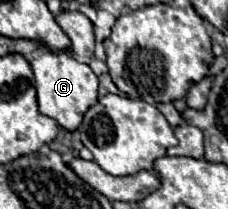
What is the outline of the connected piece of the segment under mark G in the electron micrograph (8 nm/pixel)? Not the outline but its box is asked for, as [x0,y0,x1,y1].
[31,51,97,131]

